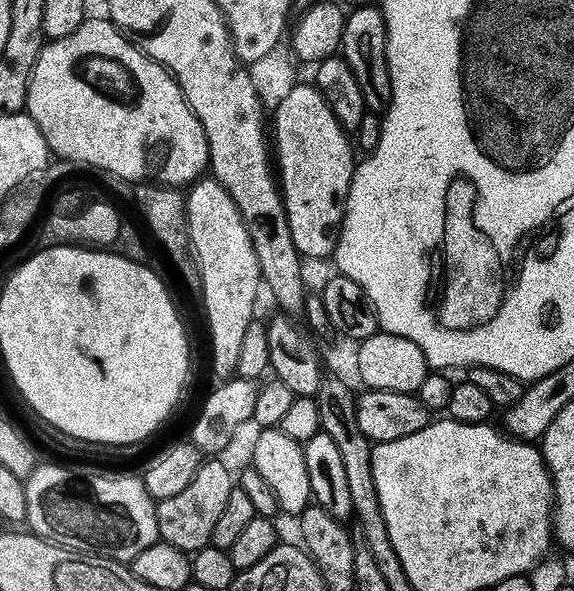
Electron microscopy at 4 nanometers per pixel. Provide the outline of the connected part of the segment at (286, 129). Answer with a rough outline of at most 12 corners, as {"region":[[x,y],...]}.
{"region":[[314,83],[273,110],[293,243],[330,258],[357,164]]}

